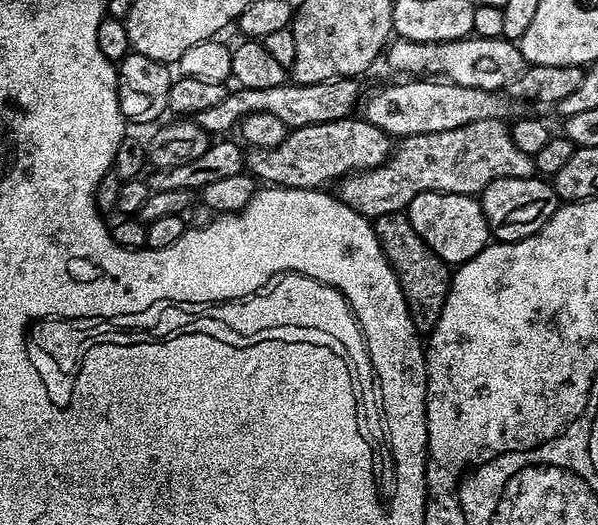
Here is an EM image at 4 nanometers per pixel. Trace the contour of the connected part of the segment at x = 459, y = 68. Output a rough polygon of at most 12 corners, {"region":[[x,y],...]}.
{"region":[[506,37],[421,43],[395,39],[399,75],[506,90],[525,62]]}

